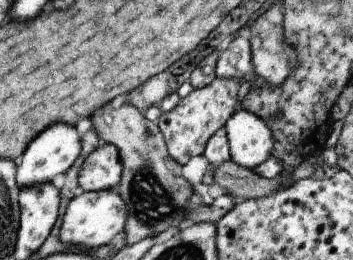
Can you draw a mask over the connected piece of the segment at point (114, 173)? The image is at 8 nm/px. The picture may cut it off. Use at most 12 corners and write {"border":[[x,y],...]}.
{"border":[[109,143],[96,145],[76,178],[84,191],[115,189],[122,165]]}

